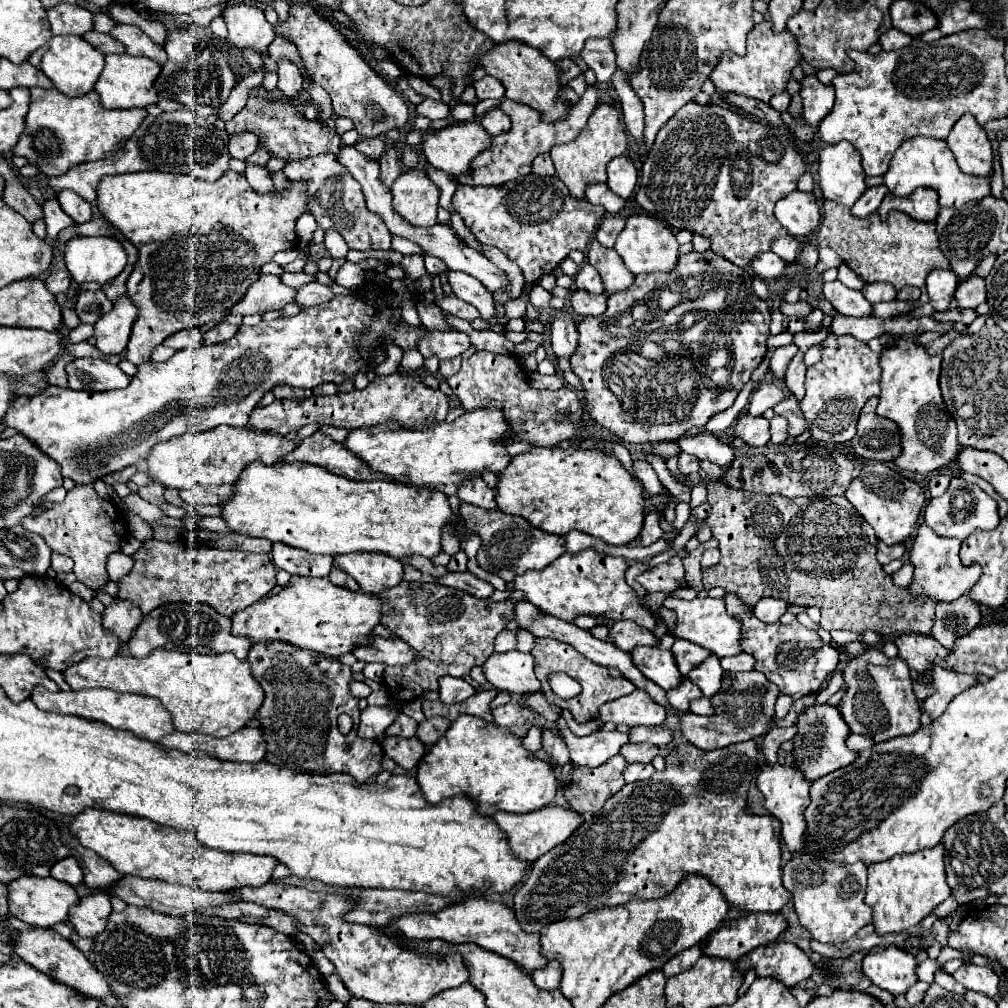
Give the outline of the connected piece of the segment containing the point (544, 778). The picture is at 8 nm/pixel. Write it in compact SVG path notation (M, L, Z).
M461 714L441 736L433 746L427 748L425 756L417 764L417 782L421 784L421 792L427 802L439 804L445 798L453 798L459 792L467 794L471 800L477 804L477 812L483 816L493 816L499 810L505 812L515 812L515 814L525 814L539 810L547 804L551 804L555 792L557 792L557 780L555 772L545 760L535 758L533 752L525 750L521 746L521 738L513 736L507 728L501 728L493 722L485 722L481 718L473 718L467 714Z

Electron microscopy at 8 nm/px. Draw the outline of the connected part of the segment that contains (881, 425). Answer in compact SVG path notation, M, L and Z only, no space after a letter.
M869 398L859 414L859 426L851 446L867 460L893 462L901 456L901 430L893 420L877 416L875 408L877 398Z

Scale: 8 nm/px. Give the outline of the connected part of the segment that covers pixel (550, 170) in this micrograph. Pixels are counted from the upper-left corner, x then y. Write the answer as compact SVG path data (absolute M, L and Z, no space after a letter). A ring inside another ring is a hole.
M541 154L533 160L533 174L541 176L541 178L555 174L555 168L553 168L553 162L551 162L549 154Z

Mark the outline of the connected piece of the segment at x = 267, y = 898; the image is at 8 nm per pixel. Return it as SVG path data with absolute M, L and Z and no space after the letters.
M269 882L257 888L239 888L239 892L243 902L257 902L265 908L277 908L295 916L301 924L301 932L309 934L321 946L323 954L337 968L343 984L357 998L373 1002L423 1004L437 992L461 986L469 980L469 972L459 952L451 952L445 958L433 958L399 944L397 938L377 930L377 926L345 922L345 912L357 904L343 894L321 896L319 892L309 892L283 882Z

